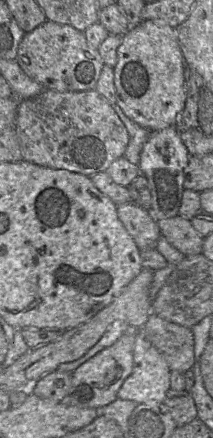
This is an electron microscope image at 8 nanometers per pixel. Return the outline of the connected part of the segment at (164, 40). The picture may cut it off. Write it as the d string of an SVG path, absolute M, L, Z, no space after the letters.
M142 20L122 36L114 66L116 104L132 121L150 131L174 127L185 105L185 60L176 28Z

